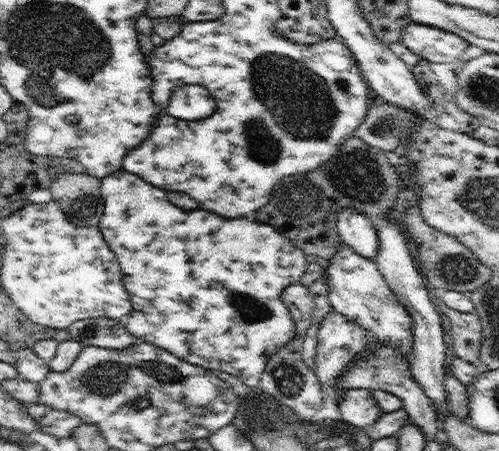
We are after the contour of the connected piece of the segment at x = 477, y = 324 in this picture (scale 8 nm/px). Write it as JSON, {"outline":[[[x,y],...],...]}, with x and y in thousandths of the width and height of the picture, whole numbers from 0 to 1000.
{"outline":[[[884,670],[876,674],[888,703],[900,705],[906,718],[908,776],[912,785],[950,807],[962,812],[962,772],[968,754],[966,714],[950,694],[928,694],[900,683]]]}

